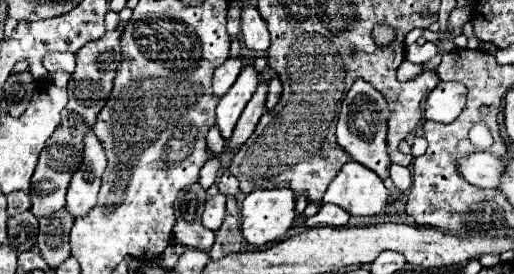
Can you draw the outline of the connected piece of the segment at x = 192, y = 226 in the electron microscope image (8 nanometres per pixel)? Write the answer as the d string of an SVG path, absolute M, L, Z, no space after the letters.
M193 183L175 201L175 241L179 245L195 247L201 251L209 251L213 247L215 233L205 229L201 223L205 197L205 189L199 183Z

